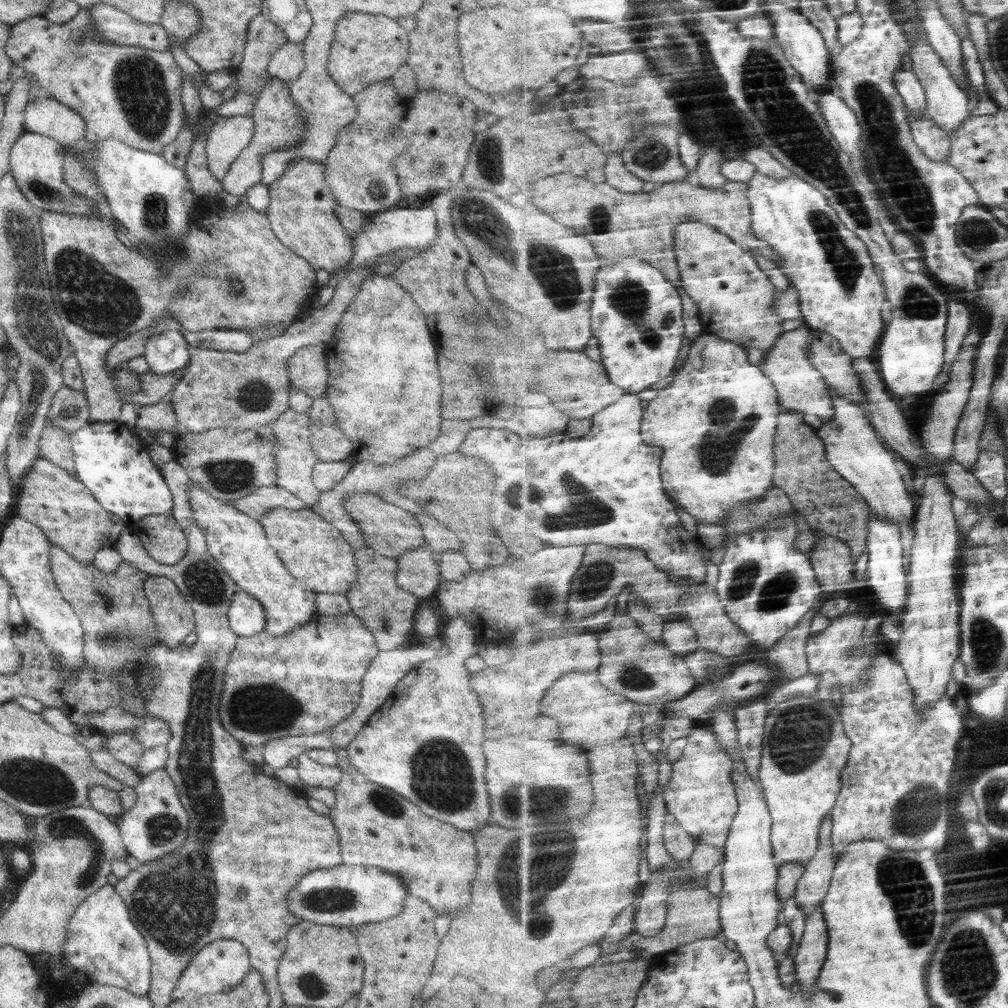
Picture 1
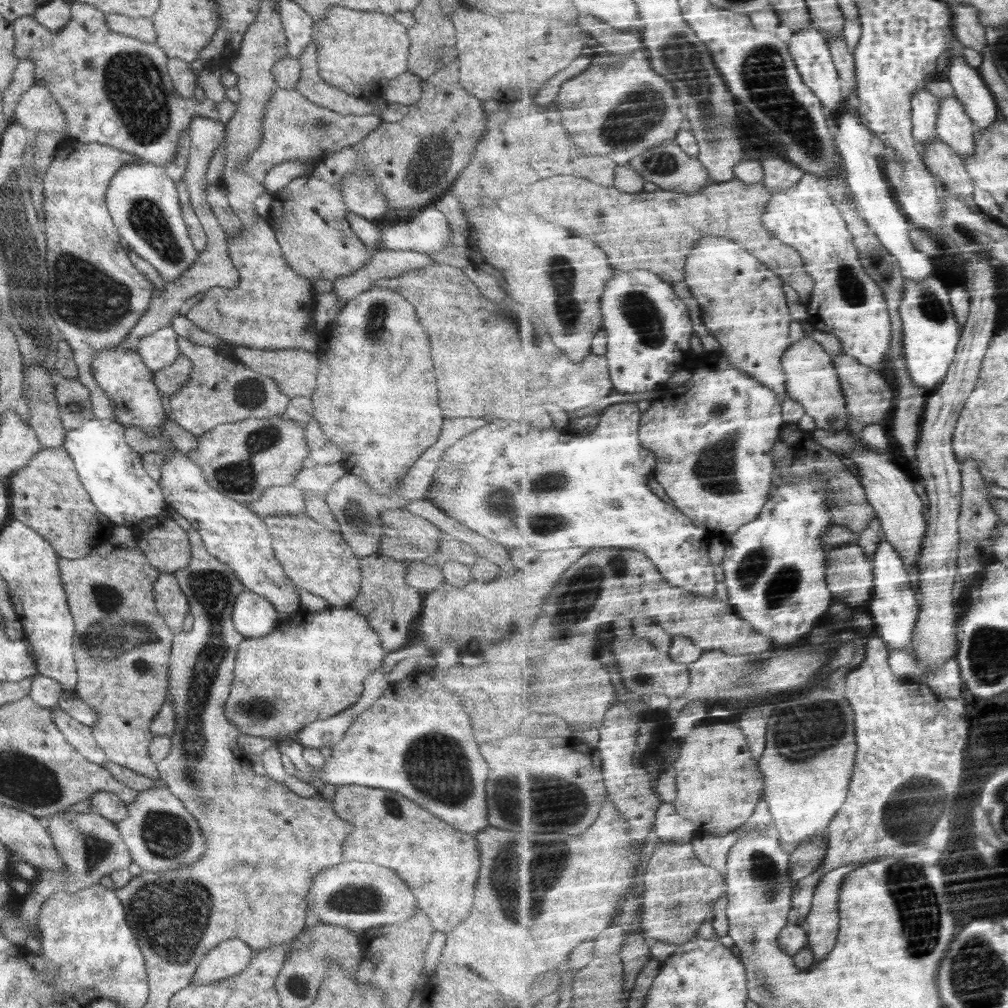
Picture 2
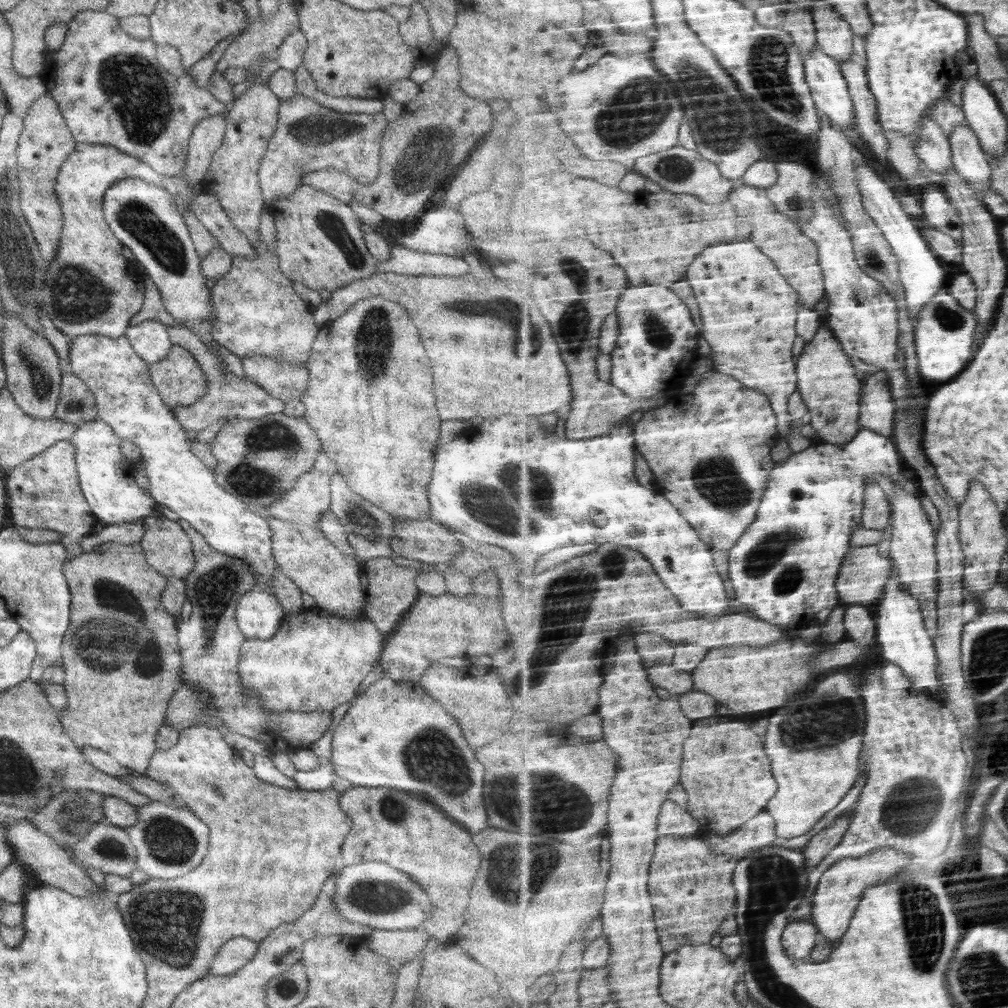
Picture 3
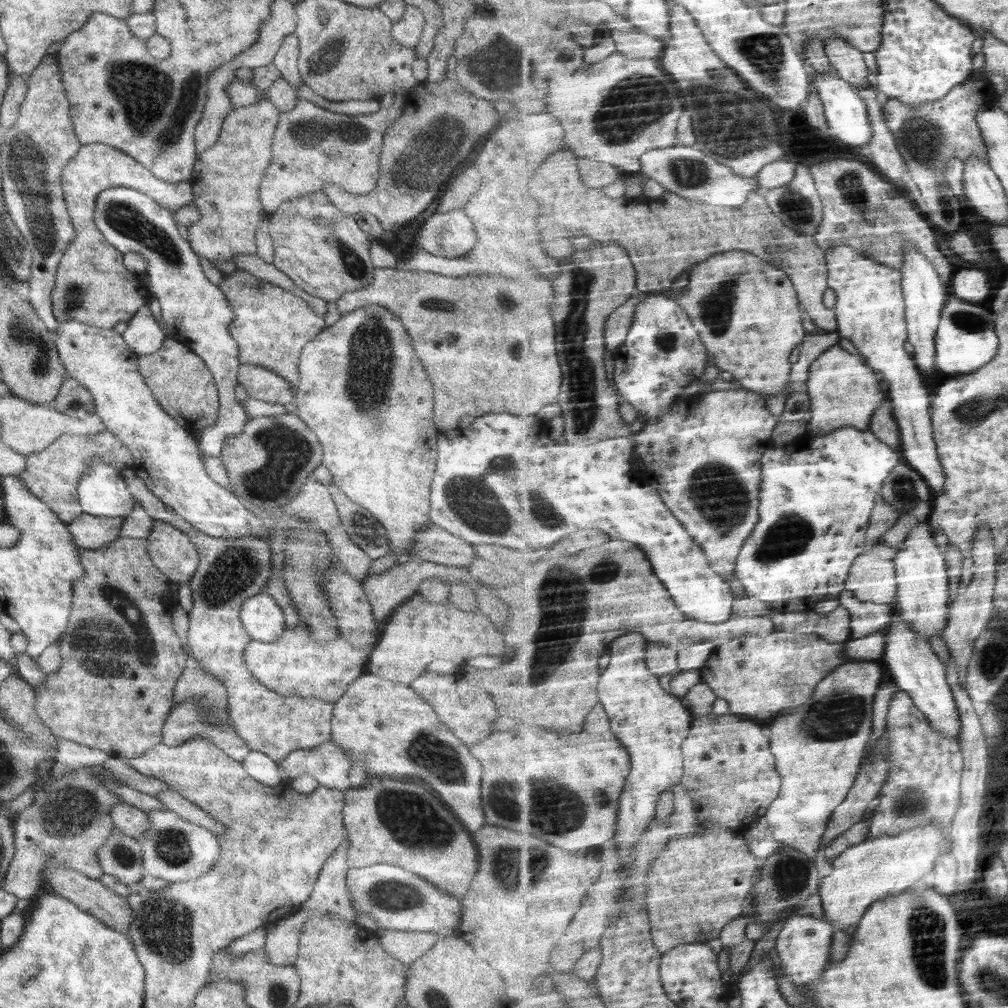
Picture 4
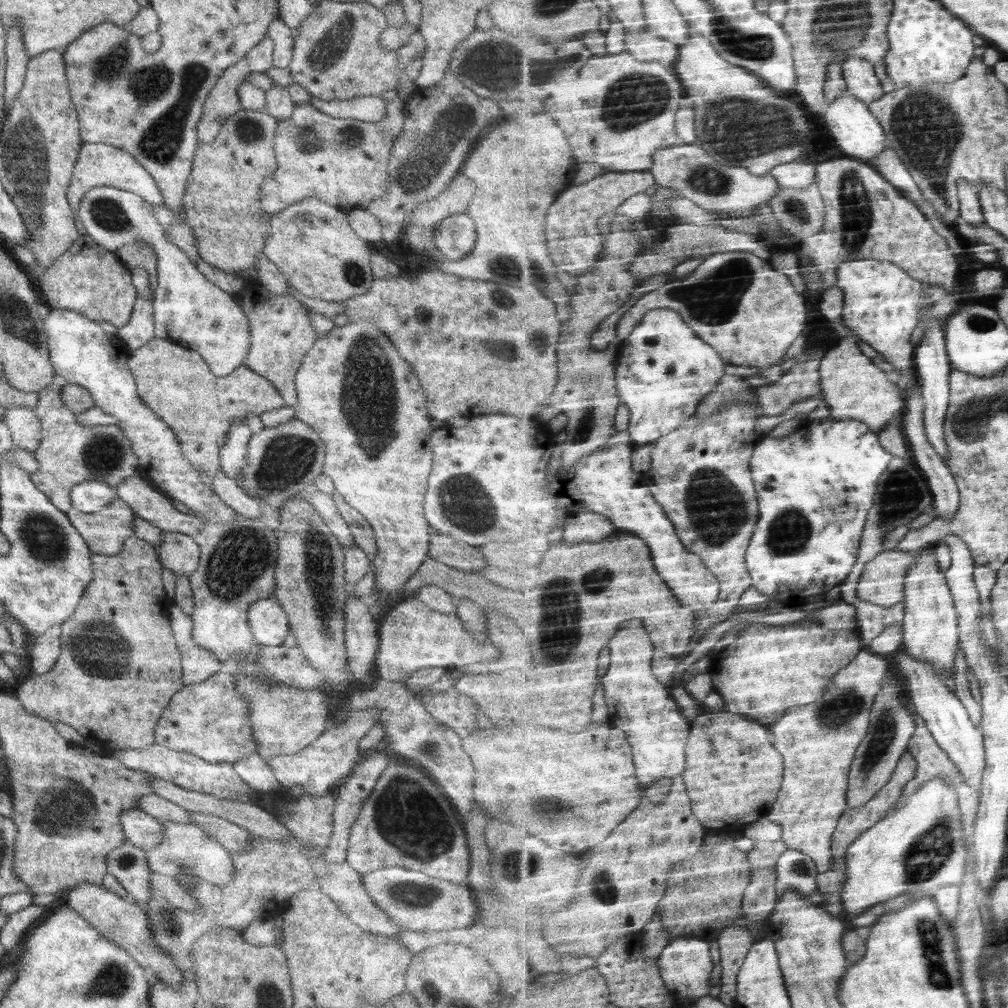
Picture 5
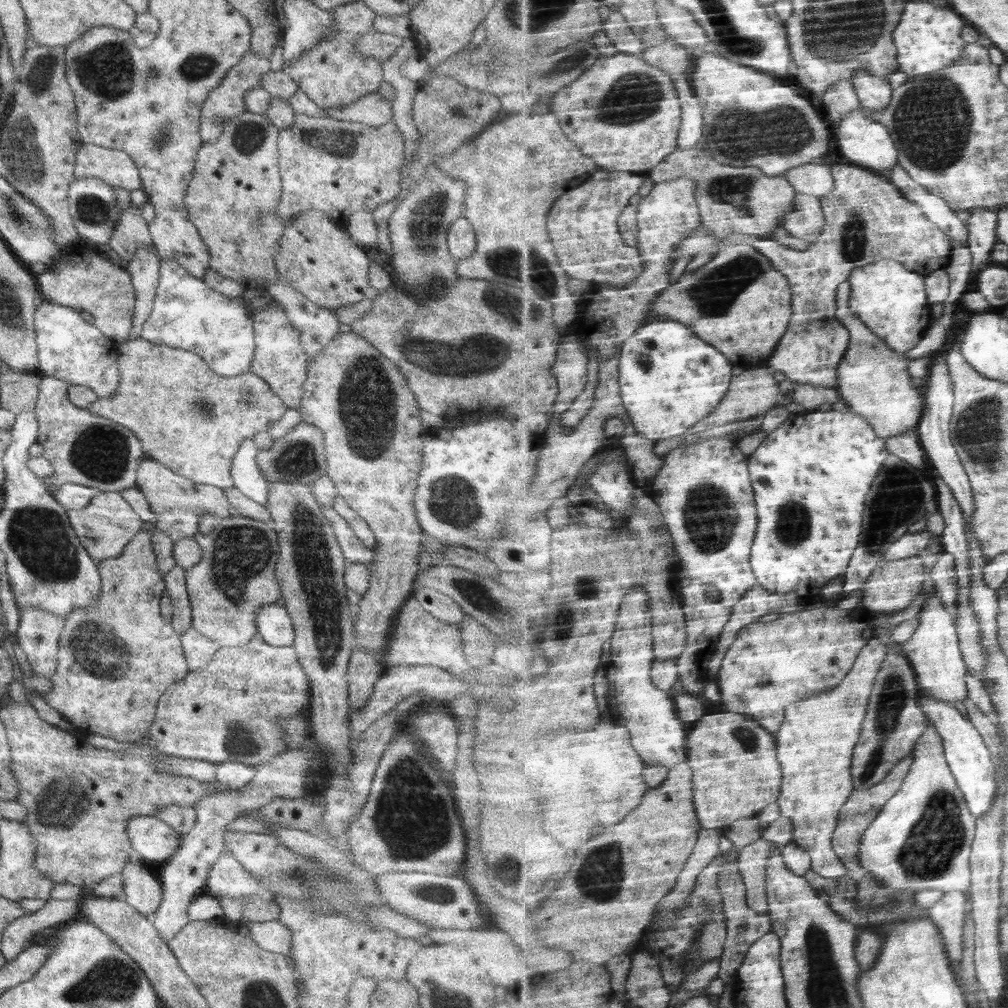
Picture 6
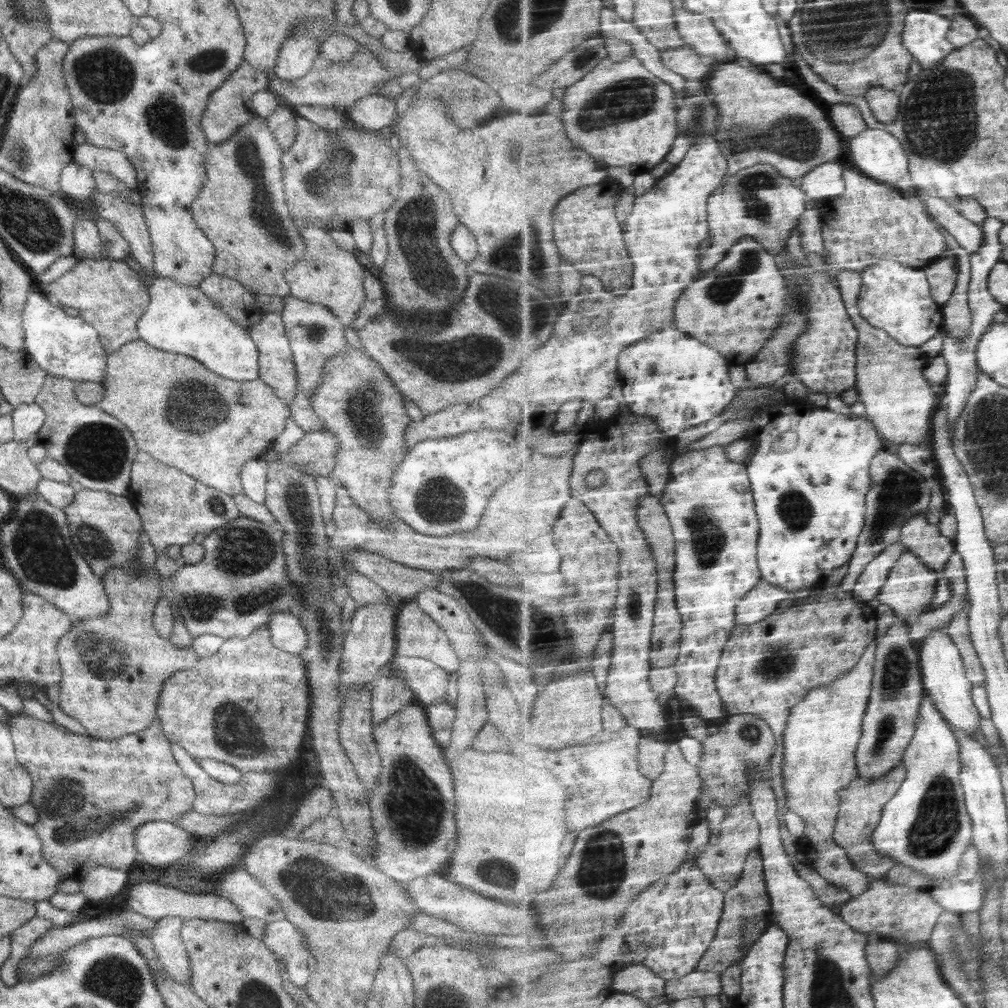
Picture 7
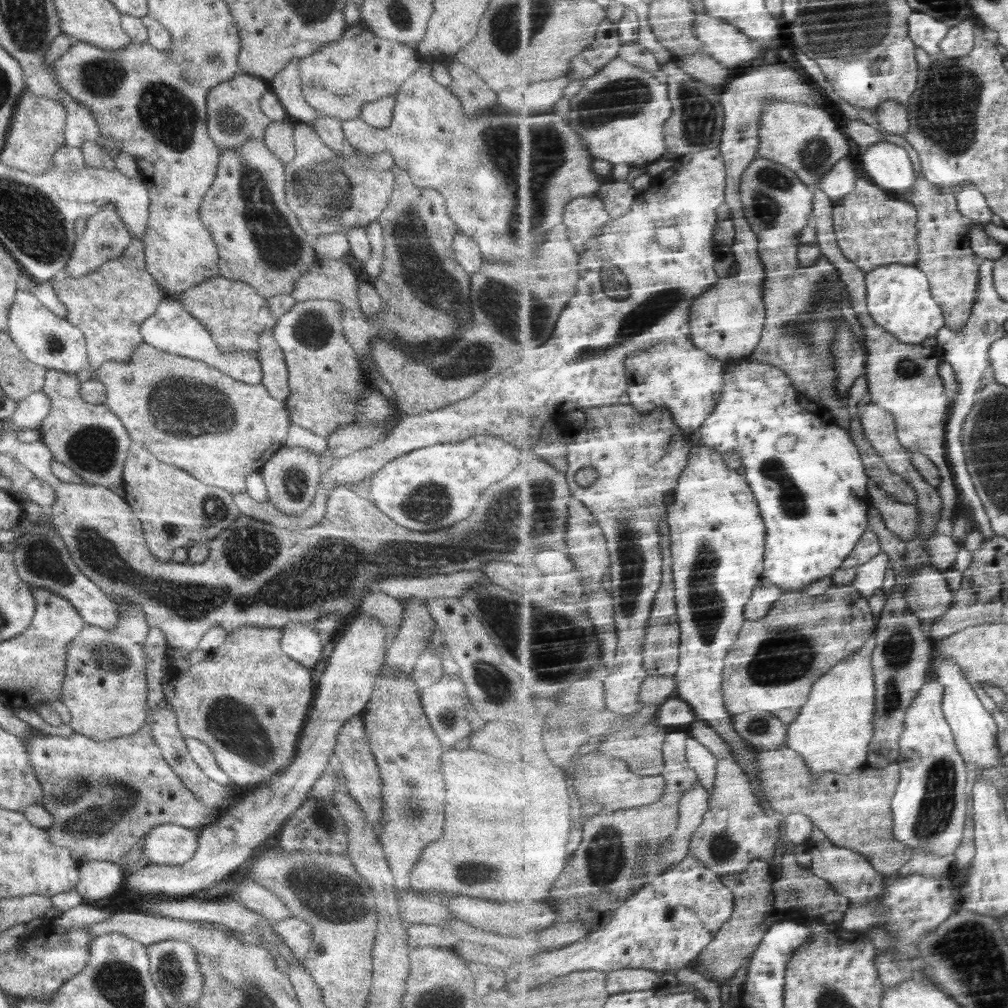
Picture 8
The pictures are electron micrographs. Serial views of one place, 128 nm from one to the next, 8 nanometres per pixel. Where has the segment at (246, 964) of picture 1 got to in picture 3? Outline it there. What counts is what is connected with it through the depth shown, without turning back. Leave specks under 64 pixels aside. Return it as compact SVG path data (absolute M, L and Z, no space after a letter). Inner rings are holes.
M236 937L227 940L214 955L209 974L227 974L240 970L258 950L258 942Z

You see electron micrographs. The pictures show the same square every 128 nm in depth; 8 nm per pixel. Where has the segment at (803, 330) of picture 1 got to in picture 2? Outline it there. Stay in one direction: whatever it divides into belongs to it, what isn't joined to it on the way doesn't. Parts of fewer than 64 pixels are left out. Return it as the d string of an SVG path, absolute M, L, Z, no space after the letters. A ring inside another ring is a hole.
M810 335L793 343L790 350L782 357L782 366L788 375L787 396L799 400L806 407L807 414L815 419L818 428L841 431L848 429L848 422L850 422L848 414L850 414L850 411L849 402L847 401L845 390L842 388L833 358L834 356L828 354L826 348Z

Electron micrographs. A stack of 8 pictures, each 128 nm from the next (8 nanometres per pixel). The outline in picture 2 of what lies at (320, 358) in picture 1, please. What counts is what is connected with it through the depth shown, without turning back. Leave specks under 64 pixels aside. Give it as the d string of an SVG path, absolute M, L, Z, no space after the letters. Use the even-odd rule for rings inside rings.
M239 347L236 350L239 359L254 372L272 377L278 388L289 398L310 397L317 387L319 373L319 358L316 352L302 349L262 350L248 347Z

